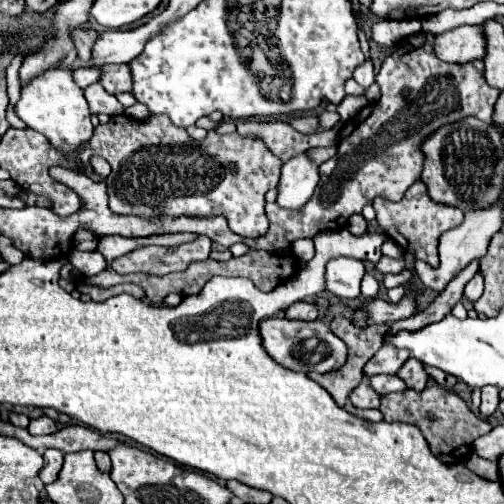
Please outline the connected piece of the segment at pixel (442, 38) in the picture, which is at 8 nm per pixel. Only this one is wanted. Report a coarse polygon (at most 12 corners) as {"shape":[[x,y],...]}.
{"shape":[[482,26],[436,36],[436,56],[470,62],[484,56]]}

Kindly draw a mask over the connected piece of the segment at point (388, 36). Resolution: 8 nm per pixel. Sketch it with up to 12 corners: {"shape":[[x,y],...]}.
{"shape":[[418,18],[382,20],[372,26],[372,38],[392,48],[402,38],[422,30]]}

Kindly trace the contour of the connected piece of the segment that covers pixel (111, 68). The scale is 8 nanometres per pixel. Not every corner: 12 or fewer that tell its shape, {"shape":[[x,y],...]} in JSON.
{"shape":[[128,64],[98,66],[100,84],[112,96],[132,92]]}

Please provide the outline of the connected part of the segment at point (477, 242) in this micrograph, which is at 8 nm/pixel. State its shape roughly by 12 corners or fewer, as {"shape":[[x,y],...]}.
{"shape":[[502,206],[464,216],[440,236],[440,266],[416,260],[424,286],[444,292],[482,258],[502,226]]}

